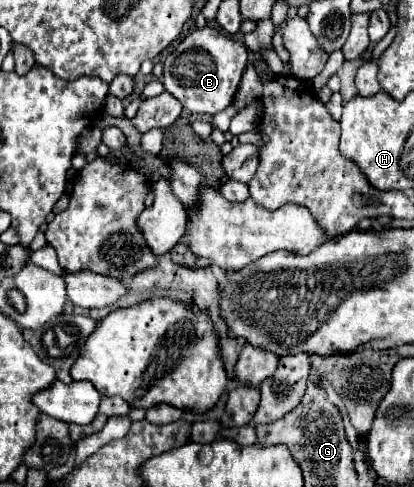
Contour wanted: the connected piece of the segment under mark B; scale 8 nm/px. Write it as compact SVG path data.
M204 26L190 32L164 60L162 84L166 92L180 100L188 114L216 114L232 104L238 82L246 68L246 48L234 38L224 36L218 28Z

